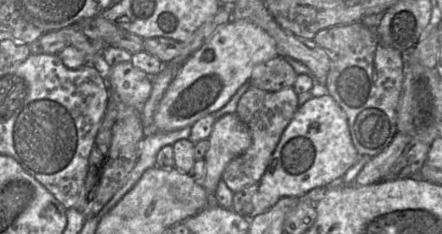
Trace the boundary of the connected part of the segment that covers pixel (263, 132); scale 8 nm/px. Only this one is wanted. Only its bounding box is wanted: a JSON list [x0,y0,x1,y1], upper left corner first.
[222,86,298,193]

